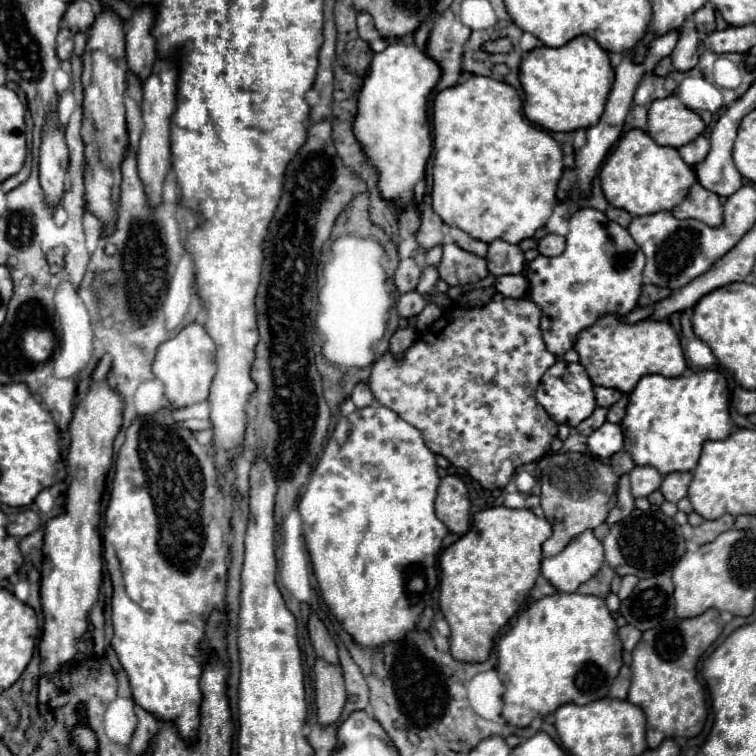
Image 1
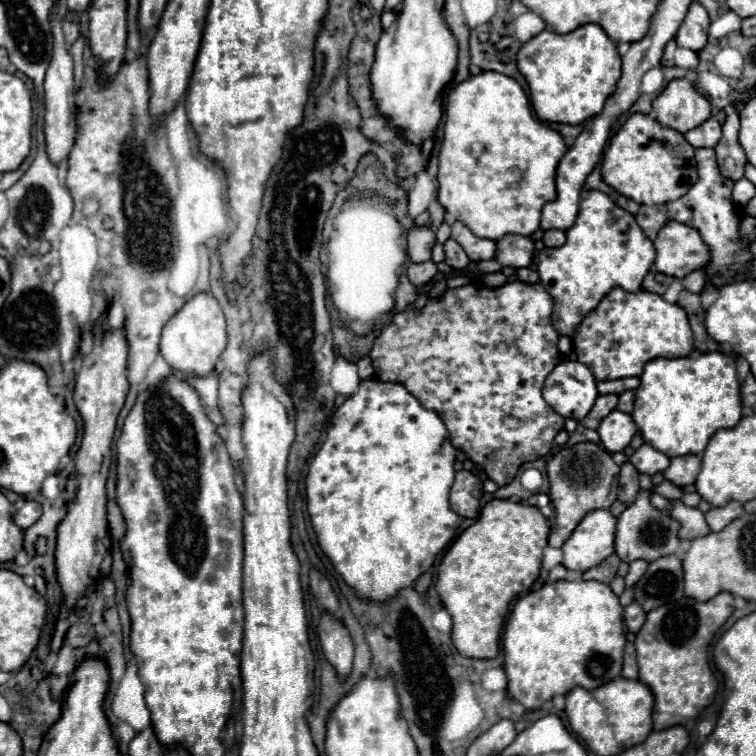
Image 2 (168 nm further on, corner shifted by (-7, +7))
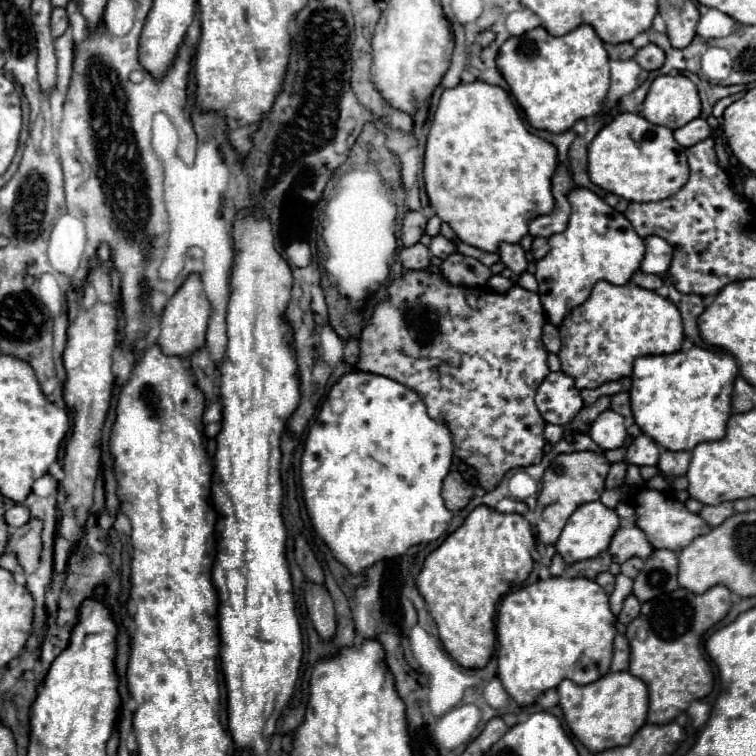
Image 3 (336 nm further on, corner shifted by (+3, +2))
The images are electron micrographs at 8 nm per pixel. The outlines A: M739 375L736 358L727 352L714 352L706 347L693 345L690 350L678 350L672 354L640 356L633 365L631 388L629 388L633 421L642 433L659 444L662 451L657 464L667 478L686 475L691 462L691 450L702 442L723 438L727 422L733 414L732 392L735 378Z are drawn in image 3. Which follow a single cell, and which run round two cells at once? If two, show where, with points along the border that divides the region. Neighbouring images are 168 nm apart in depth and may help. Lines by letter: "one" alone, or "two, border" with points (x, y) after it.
A: two, border (662, 450), (665, 448), (673, 450), (686, 449), (690, 451)

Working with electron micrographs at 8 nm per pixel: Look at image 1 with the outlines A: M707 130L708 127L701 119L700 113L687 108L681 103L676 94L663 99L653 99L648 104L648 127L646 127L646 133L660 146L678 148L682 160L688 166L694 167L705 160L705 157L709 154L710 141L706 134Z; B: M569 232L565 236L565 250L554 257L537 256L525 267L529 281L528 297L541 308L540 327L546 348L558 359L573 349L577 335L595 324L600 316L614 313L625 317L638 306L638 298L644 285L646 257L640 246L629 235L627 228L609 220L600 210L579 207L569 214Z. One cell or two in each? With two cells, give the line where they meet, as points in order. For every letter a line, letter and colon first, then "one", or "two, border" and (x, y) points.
A: two, border (705, 134), (700, 133), (678, 148)
B: one

